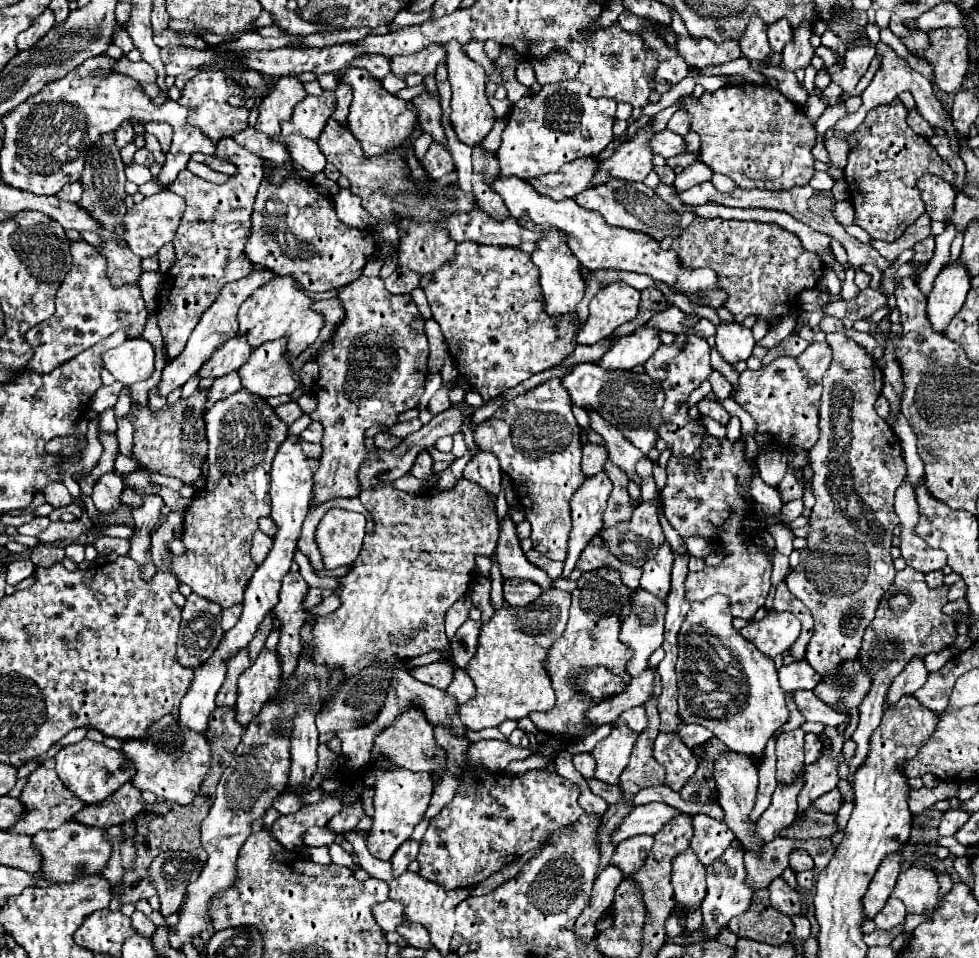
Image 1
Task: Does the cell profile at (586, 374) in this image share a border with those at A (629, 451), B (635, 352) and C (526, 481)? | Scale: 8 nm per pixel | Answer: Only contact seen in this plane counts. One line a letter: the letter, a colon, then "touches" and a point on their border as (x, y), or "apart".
A: touches (617, 429)
B: touches (613, 369)
C: touches (566, 389)

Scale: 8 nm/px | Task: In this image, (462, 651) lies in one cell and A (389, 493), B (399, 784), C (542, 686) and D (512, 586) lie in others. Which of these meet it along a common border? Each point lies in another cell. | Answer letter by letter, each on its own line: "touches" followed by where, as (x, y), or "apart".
A: touches (453, 658)
B: apart
C: touches (476, 647)
D: apart

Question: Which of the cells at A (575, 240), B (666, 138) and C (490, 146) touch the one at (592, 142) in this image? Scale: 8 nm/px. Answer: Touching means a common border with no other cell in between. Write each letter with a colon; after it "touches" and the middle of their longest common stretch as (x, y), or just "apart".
A: touches (512, 176)
B: apart
C: touches (500, 135)

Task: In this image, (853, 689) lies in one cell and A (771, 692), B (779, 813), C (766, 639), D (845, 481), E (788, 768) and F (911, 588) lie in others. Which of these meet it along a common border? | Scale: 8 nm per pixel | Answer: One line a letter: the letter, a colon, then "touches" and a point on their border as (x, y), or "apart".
A: apart
B: apart
C: apart
D: touches (839, 670)
E: apart
F: touches (869, 678)

